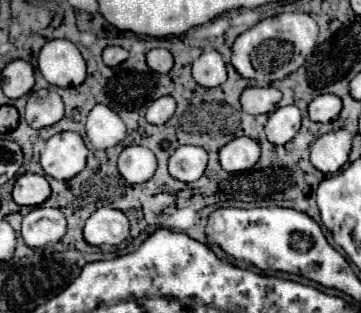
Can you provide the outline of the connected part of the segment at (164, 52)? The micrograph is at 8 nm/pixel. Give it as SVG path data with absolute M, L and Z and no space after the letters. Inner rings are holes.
M152 49L148 53L148 67L158 73L168 73L174 67L174 57L168 49Z

